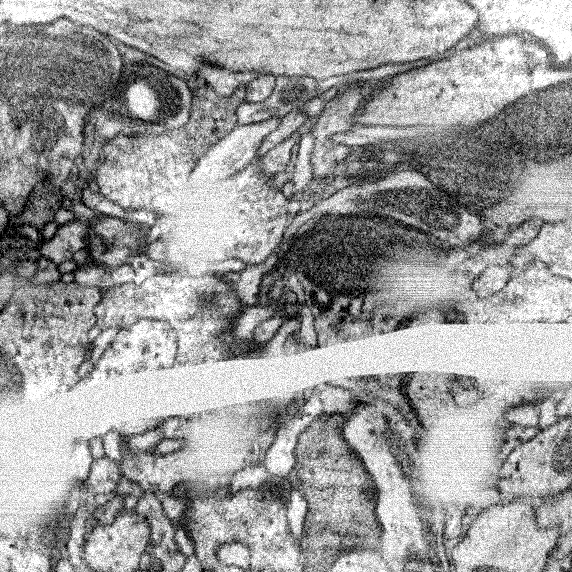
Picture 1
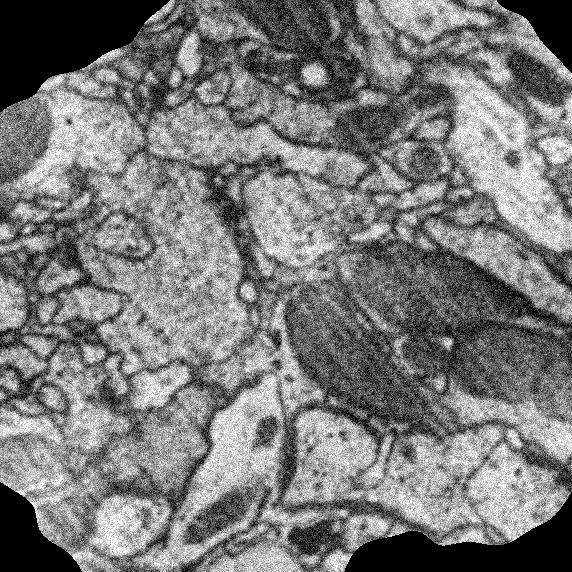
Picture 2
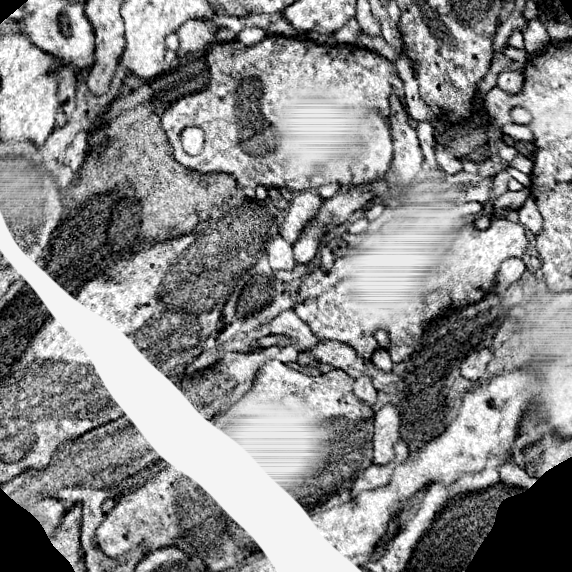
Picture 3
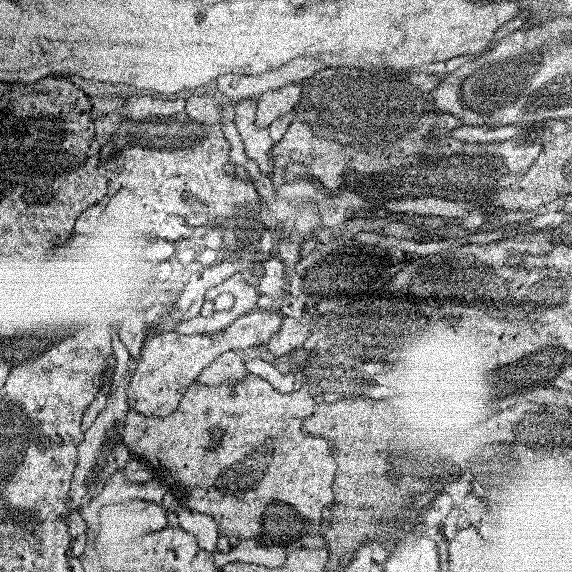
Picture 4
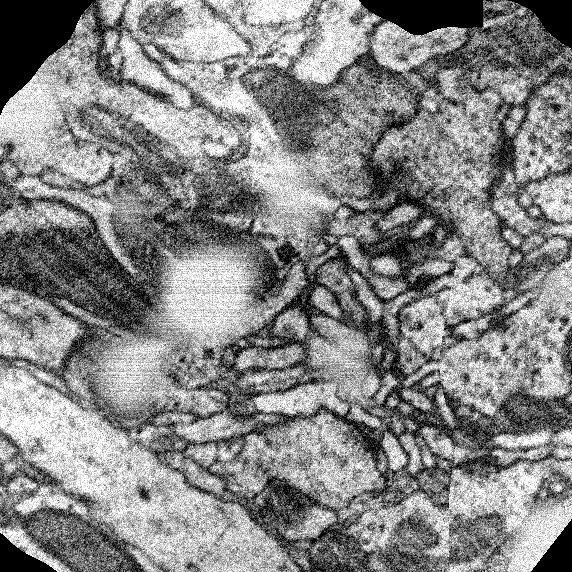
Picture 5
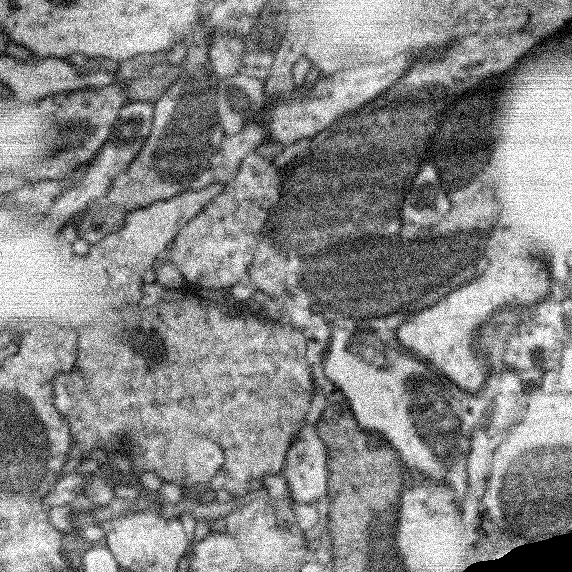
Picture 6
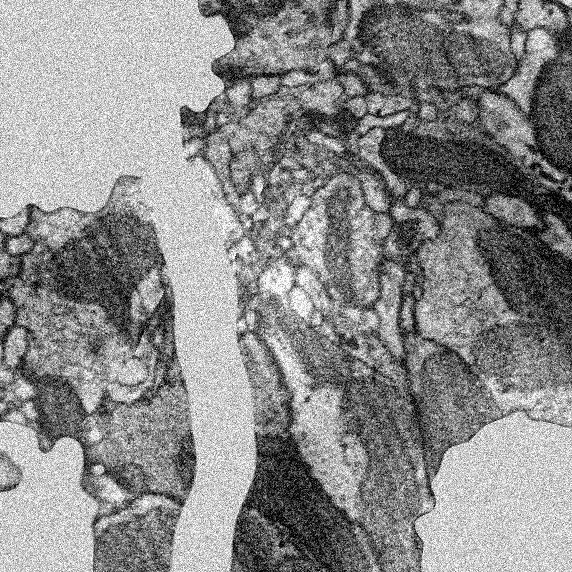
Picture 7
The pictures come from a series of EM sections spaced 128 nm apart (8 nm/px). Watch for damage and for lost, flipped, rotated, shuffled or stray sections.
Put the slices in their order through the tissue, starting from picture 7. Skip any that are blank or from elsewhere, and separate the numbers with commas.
7, 3, 4, 5, 1, 2, 6

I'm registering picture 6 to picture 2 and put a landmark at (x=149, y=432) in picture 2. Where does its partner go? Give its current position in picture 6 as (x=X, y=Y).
(x=340, y=478)

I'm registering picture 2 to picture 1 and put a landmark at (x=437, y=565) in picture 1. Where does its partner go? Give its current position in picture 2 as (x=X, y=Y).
(x=196, y=560)

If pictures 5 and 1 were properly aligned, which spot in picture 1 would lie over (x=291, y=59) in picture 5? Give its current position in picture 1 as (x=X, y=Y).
(x=436, y=511)

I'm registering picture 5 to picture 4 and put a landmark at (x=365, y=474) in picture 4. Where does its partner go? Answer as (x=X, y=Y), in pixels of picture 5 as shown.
(x=342, y=121)

